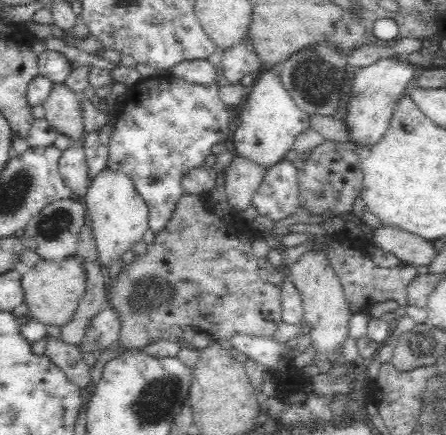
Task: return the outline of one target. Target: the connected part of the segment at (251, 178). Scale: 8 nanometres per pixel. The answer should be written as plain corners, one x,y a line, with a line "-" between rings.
238,155
234,156
232,161
228,164
228,167
223,170
223,173
226,174
224,190
226,190
228,204
232,209
235,211
241,211
253,204
253,194
261,185
266,171
267,170
264,169
264,167
260,167
258,164
250,162
248,159
243,159

